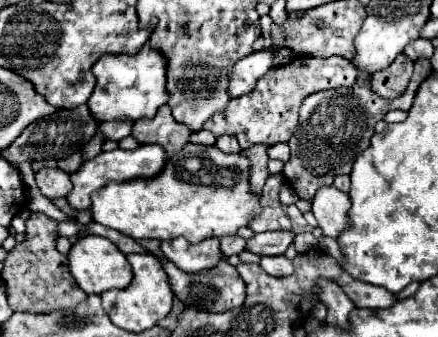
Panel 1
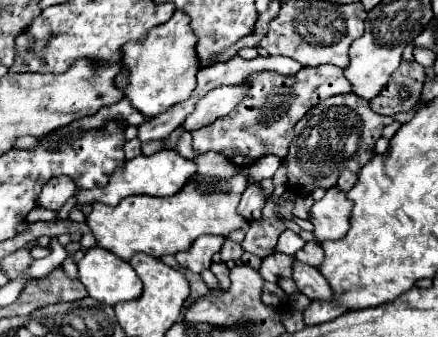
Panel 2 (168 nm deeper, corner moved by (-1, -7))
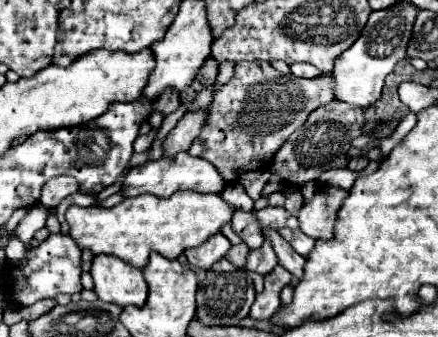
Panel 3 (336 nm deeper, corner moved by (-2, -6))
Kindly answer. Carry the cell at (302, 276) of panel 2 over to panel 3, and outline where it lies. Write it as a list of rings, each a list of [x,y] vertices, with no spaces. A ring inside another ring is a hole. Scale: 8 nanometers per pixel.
[[[262,228],[262,236],[270,240],[280,266],[284,266],[292,276],[302,278],[302,274],[304,274],[304,258],[298,252],[294,252],[292,246],[276,230]]]

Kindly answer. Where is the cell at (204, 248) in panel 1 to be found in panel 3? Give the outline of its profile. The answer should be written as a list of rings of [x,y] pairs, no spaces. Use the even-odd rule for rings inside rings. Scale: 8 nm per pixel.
[[[220,232],[220,234],[212,234],[204,244],[186,250],[186,256],[188,256],[188,262],[192,266],[210,270],[210,266],[214,262],[218,262],[220,258],[224,258],[224,254],[230,250],[230,246],[232,244],[228,242],[228,238],[224,238],[224,234]]]

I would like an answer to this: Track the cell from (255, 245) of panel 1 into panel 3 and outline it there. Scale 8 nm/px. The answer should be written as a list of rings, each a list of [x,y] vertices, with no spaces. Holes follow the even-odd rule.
[[[280,228],[278,230],[282,238],[286,238],[286,242],[292,244],[292,248],[300,254],[300,256],[308,256],[308,252],[314,248],[314,238],[306,236],[300,228],[290,230],[290,228]]]

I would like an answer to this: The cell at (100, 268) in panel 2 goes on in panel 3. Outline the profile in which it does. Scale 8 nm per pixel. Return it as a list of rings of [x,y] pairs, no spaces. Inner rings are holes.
[[[94,256],[90,274],[94,278],[94,292],[104,302],[118,306],[142,306],[146,302],[146,280],[142,272],[116,256]]]

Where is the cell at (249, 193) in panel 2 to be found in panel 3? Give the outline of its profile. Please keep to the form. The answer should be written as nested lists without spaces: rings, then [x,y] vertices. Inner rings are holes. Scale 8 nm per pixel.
[[[242,210],[234,212],[234,216],[232,216],[232,228],[246,242],[246,246],[250,250],[258,250],[262,246],[264,238],[262,238],[260,224],[258,224],[254,212],[242,212]]]

